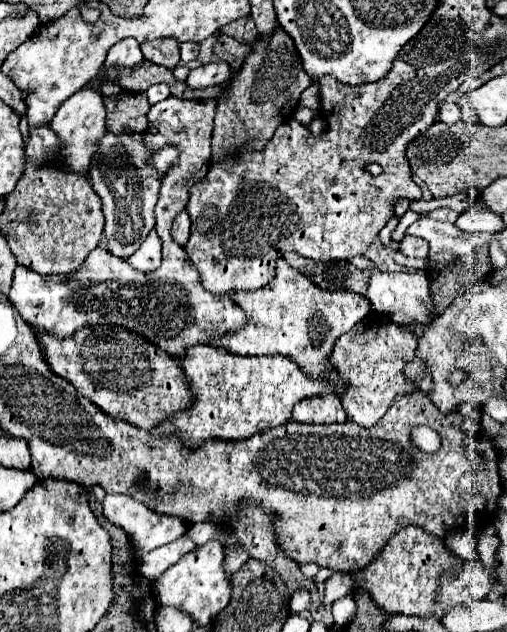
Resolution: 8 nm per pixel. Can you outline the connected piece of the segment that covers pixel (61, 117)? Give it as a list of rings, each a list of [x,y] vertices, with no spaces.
[[[99,72],[95,80],[89,82],[89,86],[81,88],[79,92],[75,92],[73,96],[69,96],[57,110],[53,122],[51,122],[51,128],[53,132],[57,134],[59,142],[61,142],[61,152],[59,152],[59,158],[63,162],[63,166],[67,166],[69,170],[73,172],[79,172],[79,174],[87,174],[87,168],[91,164],[91,156],[95,154],[97,150],[97,142],[103,138],[105,134],[105,116],[107,116],[107,108],[103,104],[103,92],[99,86],[107,84],[109,82],[109,76]]]

